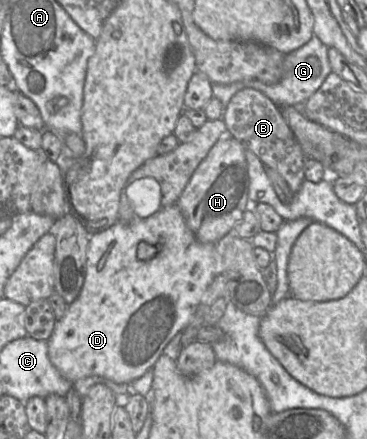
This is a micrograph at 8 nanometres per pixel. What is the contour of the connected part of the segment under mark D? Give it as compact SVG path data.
M177 204L160 209L148 218L135 218L130 223L116 222L113 226L91 235L87 250L86 275L81 291L78 297L67 306L64 317L56 321L54 330L47 340L48 356L52 365L62 377L73 383L82 378L100 376L118 384L131 384L144 375L148 369L152 369L171 339L187 326L204 292L215 278L215 249L216 244L201 243L197 240L187 226Z

